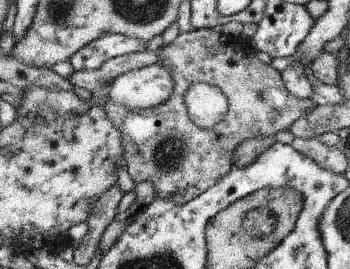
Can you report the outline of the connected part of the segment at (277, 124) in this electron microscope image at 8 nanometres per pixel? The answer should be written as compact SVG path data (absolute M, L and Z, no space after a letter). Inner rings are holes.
M196 29L193 32L188 32L186 34L179 35L174 42L171 44L163 44L159 50L159 62L162 67L165 67L168 71L171 71L172 76L174 76L174 93L171 95L171 98L164 102L162 105L156 106L152 109L141 109L141 110L128 110L121 105L107 104L105 110L107 112L107 118L112 120L116 129L120 132L122 136L122 146L123 146L123 162L124 167L128 170L130 177L138 183L145 181L151 181L153 183L154 189L156 190L157 199L170 199L175 193L184 191L189 187L197 187L201 192L206 191L208 188L216 185L216 182L219 181L221 177L227 176L231 173L231 170L234 168L232 164L233 155L235 153L238 144L244 142L244 140L249 138L256 138L257 136L267 137L272 136L272 134L278 134L284 131L288 131L300 118L306 116L306 114L312 109L315 108L316 103L312 99L298 99L295 95L292 95L290 91L284 87L282 74L278 70L274 70L271 65L264 64L261 60L258 60L258 56L253 51L253 48L250 46L249 42L236 38L231 35L224 35L219 29ZM197 83L207 83L210 85L218 86L222 90L222 93L227 97L227 102L229 105L229 110L224 120L219 124L216 124L212 129L200 129L197 128L191 121L187 112L186 104L184 103L185 93L190 89L190 86L193 86Z

